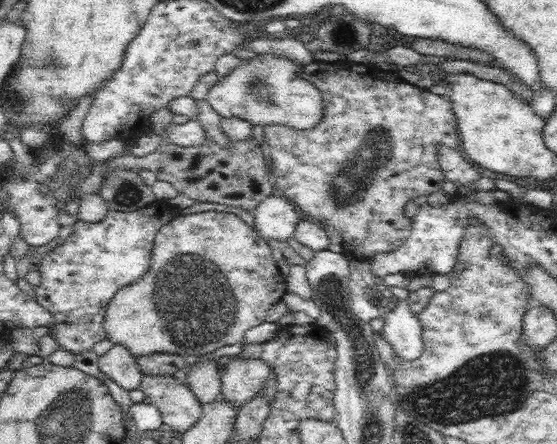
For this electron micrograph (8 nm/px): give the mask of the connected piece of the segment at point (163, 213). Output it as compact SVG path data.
M157 201L135 211L108 210L105 219L99 222L85 222L77 220L73 226L73 233L62 243L55 245L53 251L43 255L41 263L36 265L41 275L40 286L35 287L35 299L44 309L53 314L53 323L48 329L53 329L57 345L72 354L91 351L95 343L107 338L103 328L105 311L112 298L125 285L129 285L144 273L147 273L151 263L151 251L157 233L172 221L178 209L164 201Z

